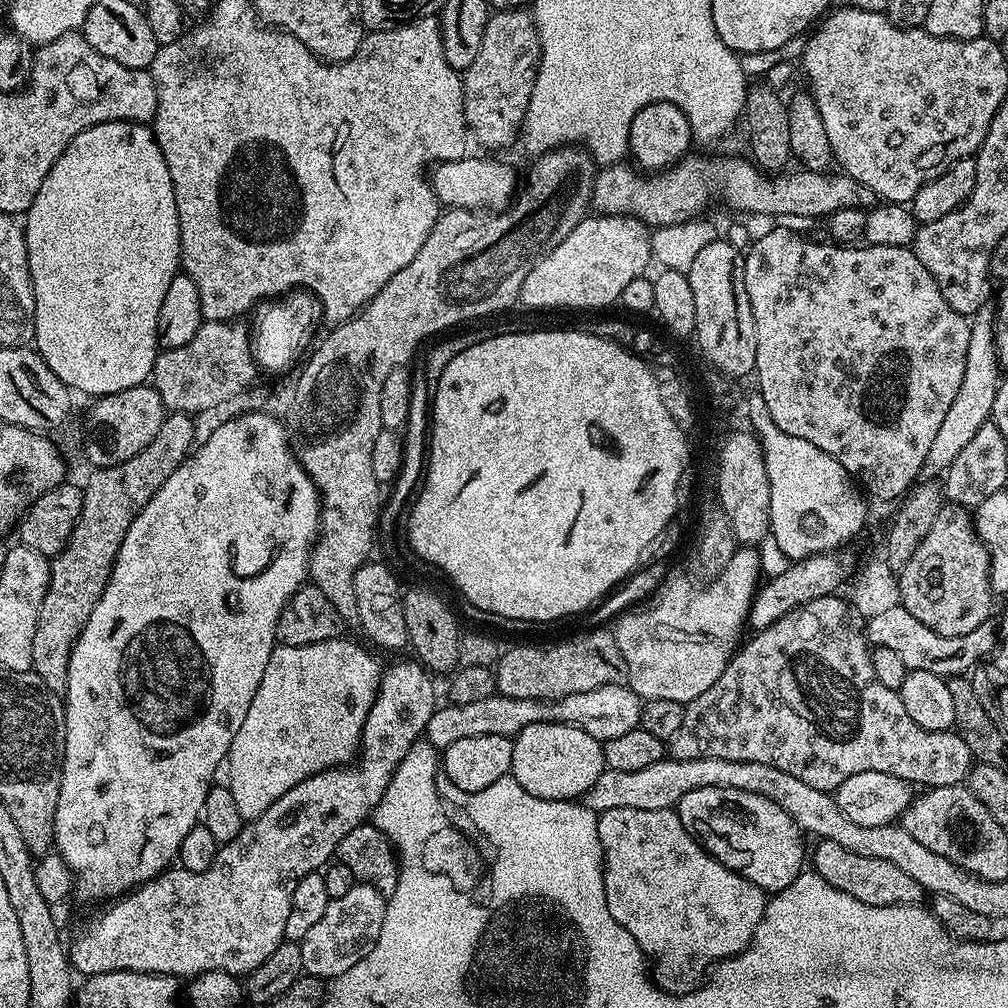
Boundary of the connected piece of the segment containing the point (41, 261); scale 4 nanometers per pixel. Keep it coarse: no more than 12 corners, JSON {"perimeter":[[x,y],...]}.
{"perimeter":[[148,124],[82,130],[22,227],[34,347],[145,383],[181,267]]}

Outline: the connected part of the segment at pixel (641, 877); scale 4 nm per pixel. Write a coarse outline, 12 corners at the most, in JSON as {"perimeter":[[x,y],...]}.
{"perimeter":[[671,808],[599,813],[606,906],[665,993],[748,948],[766,893]]}

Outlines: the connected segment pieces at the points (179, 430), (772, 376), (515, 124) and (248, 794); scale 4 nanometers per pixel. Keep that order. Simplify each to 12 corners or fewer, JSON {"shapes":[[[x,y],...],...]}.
{"shapes":[[[168,412],[150,446],[83,481],[51,557],[31,671],[68,691],[72,647],[130,522],[187,460],[195,419]],[[911,247],[744,252],[778,430],[917,483],[969,317]],[[493,11],[463,69],[464,123],[517,143],[540,68],[531,11]],[[280,644],[226,757],[238,814],[347,765],[382,664]]]}

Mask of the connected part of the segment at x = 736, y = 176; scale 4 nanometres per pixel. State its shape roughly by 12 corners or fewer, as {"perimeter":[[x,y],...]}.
{"perimeter":[[689,154],[601,167],[591,207],[655,230],[715,196],[775,218],[877,207],[863,180]]}

